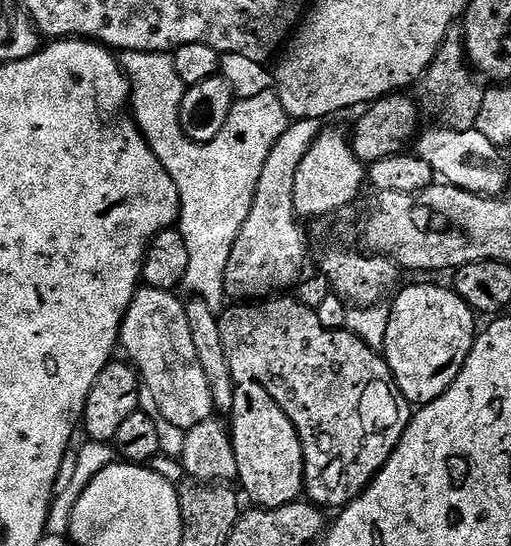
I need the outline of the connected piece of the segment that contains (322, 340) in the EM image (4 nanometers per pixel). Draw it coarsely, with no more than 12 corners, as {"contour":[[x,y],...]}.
{"contour":[[295,297],[219,315],[232,377],[294,424],[307,501],[349,506],[413,411]]}

